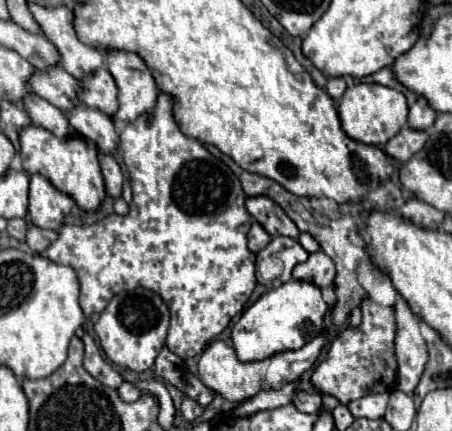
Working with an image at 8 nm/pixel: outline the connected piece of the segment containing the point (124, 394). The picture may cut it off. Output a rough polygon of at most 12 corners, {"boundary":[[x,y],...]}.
{"boundary":[[130,381],[118,387],[124,401],[132,403],[134,397],[140,397],[140,389]]}

